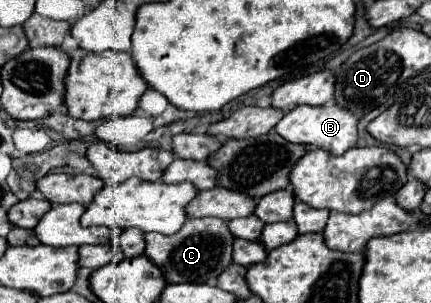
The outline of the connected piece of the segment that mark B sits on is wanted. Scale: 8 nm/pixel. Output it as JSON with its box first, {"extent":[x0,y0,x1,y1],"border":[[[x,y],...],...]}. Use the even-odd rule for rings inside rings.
{"extent":[275,104,359,156],"border":[[[303,104],[287,112],[279,120],[275,130],[289,142],[319,146],[339,156],[357,144],[357,124],[359,124],[359,116],[355,116],[351,110],[341,108],[339,104],[331,104],[331,106],[305,106]]]}

